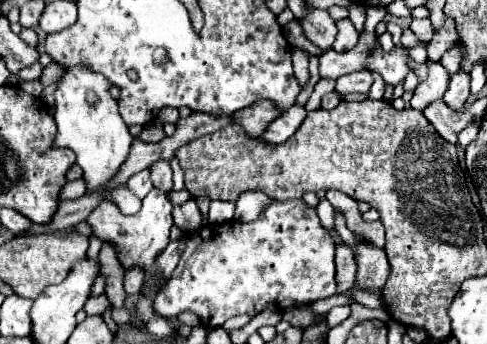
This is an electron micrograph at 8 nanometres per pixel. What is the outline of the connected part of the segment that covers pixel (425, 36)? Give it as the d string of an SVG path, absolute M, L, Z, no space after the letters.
M412 19L410 23L410 29L416 33L416 37L420 41L430 41L432 39L432 33L430 33L430 23L428 19Z

